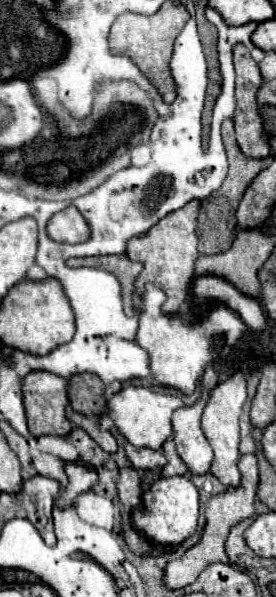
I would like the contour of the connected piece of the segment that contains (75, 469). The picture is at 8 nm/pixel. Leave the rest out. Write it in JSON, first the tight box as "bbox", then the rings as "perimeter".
{"bbox":[55,462,97,508],"perimeter":[[[65,462],[65,472],[69,478],[69,484],[55,502],[59,508],[69,508],[77,496],[91,490],[97,484],[97,472],[95,472],[95,468],[91,468],[91,464]]]}

